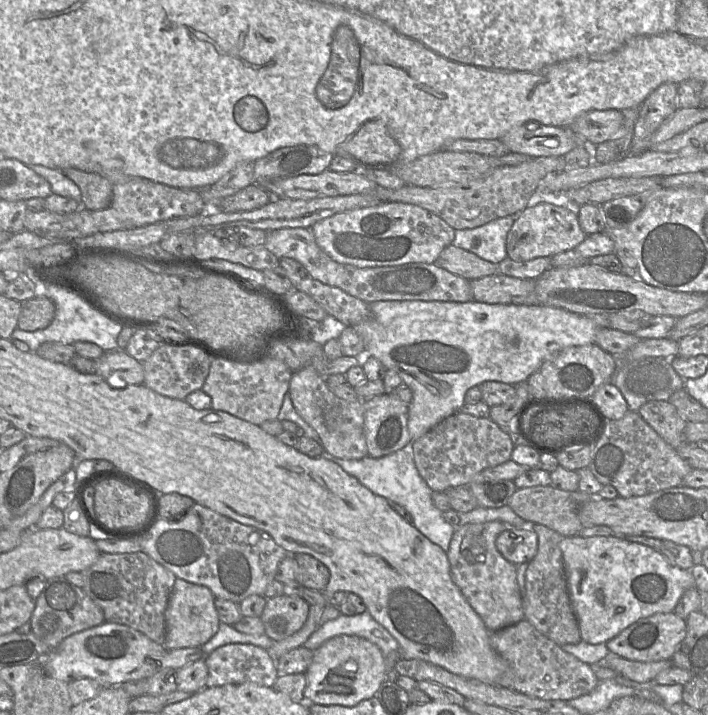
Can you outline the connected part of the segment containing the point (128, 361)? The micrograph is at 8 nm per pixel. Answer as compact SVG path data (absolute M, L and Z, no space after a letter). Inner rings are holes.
M122 349L104 351L104 354L95 360L95 374L115 388L123 388L127 384L144 385L142 363Z

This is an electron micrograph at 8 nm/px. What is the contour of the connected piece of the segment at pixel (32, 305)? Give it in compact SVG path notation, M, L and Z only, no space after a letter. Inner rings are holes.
M37 295L22 304L17 329L34 332L48 327L55 316L55 304L44 295Z

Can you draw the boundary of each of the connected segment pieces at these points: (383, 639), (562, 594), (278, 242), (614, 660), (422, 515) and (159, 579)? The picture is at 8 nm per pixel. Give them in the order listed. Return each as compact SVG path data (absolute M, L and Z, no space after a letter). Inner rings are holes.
M368 610L353 616L341 614L326 622L311 634L303 647L314 652L324 642L338 635L355 635L371 641L394 666L399 658L399 643L386 628L373 619Z
M538 523L533 525L533 530L538 537L538 549L525 572L525 593L522 598L524 617L557 645L578 644L582 639L570 602L567 576L559 548L563 536Z
M282 228L267 231L264 246L278 259L292 258L300 262L311 278L337 287L366 303L376 301L474 302L470 281L448 272L435 263L409 263L372 268L357 268L337 263L319 248L310 228Z
M608 654L599 665L610 668L629 680L646 683L654 681L658 673L671 667L672 660L639 662L628 660L615 654Z
M411 444L380 458L366 456L361 459L342 459L326 451L323 451L322 457L337 463L374 494L386 498L390 503L397 503L406 508L412 515L414 527L447 553L456 527L445 521L443 512L433 504L433 491L421 477L415 465Z
M101 553L98 560L81 572L83 589L104 612L105 621L127 625L158 644L166 637L165 611L176 576L146 553Z

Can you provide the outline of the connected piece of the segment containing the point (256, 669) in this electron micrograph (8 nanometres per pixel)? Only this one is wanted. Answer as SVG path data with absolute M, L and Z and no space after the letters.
M227 644L204 657L208 668L206 687L255 683L273 687L278 677L266 649L253 644Z

